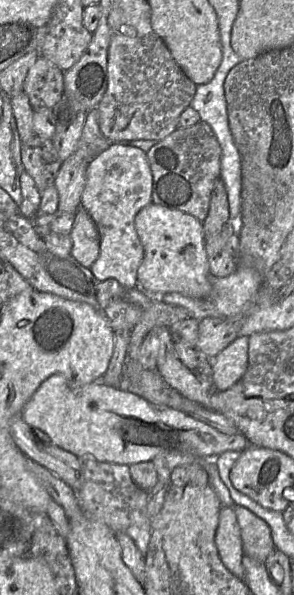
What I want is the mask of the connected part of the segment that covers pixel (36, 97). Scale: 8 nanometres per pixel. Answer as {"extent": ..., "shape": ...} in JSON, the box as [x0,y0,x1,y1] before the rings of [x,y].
{"extent":[23,55,64,110],"shape":[[[39,55],[24,80],[23,90],[33,110],[52,109],[64,96],[64,71]]]}

